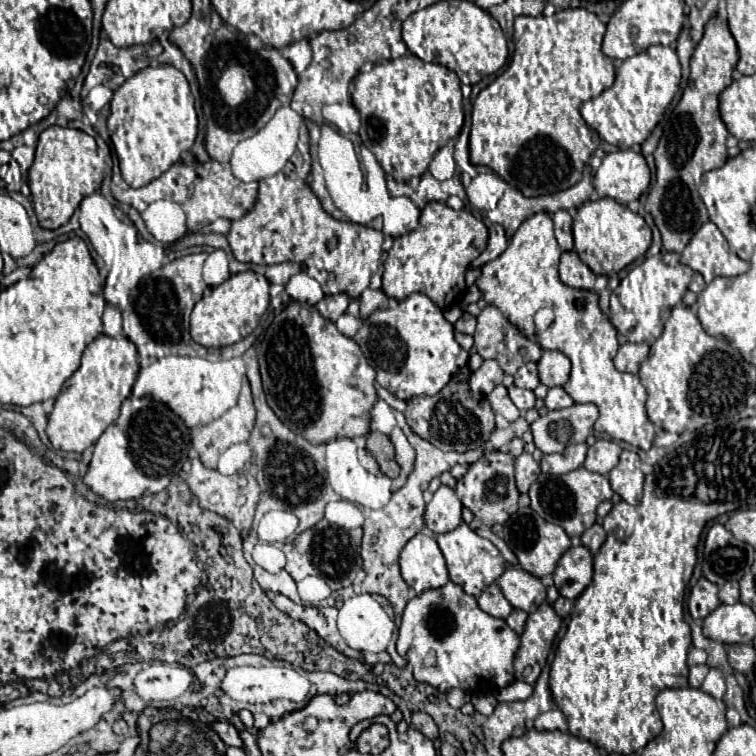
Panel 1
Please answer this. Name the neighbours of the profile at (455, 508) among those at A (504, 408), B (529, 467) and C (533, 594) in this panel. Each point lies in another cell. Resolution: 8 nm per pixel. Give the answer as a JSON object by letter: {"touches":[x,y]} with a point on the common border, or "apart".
{"A":"apart","B":"apart","C":"apart"}

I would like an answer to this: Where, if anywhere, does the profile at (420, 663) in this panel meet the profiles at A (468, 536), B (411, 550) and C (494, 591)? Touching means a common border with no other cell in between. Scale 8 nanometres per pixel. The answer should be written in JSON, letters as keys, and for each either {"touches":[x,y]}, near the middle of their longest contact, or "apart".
{"A":{"touches":[463,589]},"B":{"touches":[432,588]},"C":{"touches":[486,612]}}

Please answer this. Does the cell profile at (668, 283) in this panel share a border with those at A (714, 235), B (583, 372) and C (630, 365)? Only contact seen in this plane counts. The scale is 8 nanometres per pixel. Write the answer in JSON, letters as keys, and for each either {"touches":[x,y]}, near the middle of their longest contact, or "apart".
{"A":{"touches":[685,263]},"B":{"touches":[614,325]},"C":{"touches":[638,341]}}

